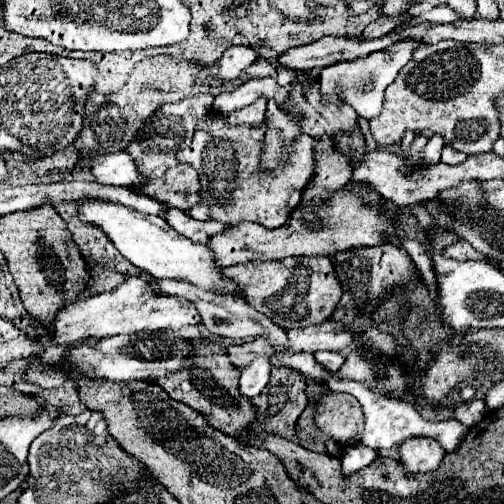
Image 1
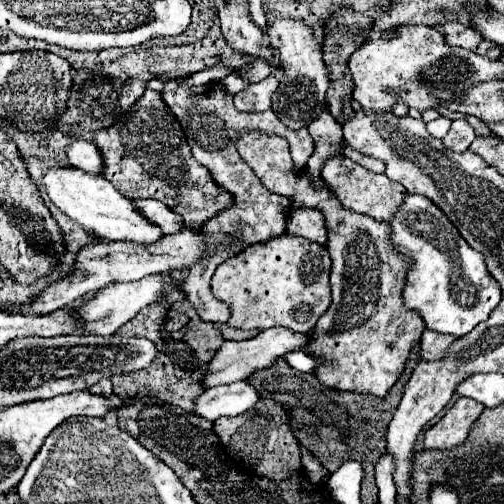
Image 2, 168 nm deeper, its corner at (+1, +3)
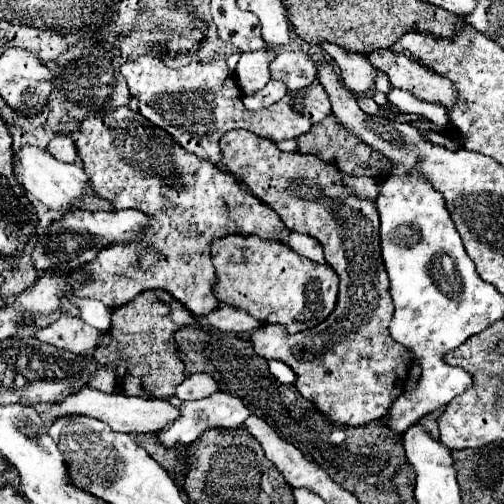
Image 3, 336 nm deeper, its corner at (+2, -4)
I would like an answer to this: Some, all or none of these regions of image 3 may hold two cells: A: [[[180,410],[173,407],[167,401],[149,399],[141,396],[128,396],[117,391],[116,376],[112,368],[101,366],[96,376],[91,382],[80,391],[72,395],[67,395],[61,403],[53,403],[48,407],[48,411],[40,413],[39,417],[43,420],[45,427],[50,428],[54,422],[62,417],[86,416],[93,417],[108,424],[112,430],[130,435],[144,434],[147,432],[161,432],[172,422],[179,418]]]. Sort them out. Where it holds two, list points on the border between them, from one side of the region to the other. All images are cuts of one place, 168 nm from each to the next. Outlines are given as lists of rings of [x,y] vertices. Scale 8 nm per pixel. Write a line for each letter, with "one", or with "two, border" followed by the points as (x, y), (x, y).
A: two, border (87, 385), (102, 391), (116, 391)

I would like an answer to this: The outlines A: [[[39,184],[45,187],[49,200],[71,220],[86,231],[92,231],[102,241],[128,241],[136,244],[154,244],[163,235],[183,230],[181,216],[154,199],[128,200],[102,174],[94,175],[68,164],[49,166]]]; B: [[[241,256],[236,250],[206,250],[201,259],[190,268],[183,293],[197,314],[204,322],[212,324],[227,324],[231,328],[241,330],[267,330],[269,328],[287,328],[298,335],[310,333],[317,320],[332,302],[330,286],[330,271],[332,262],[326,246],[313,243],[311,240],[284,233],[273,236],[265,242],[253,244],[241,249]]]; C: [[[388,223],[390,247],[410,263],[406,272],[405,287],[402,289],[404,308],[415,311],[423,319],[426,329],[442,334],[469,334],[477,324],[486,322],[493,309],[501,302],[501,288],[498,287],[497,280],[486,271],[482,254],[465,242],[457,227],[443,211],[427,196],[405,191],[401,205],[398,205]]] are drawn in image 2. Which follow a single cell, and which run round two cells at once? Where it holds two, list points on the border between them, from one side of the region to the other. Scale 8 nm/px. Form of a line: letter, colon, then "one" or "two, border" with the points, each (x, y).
A: two, border (132, 201), (132, 205), (164, 234)
B: two, border (235, 252), (214, 270), (210, 280), (211, 291), (231, 309), (231, 315), (226, 322)
C: one

